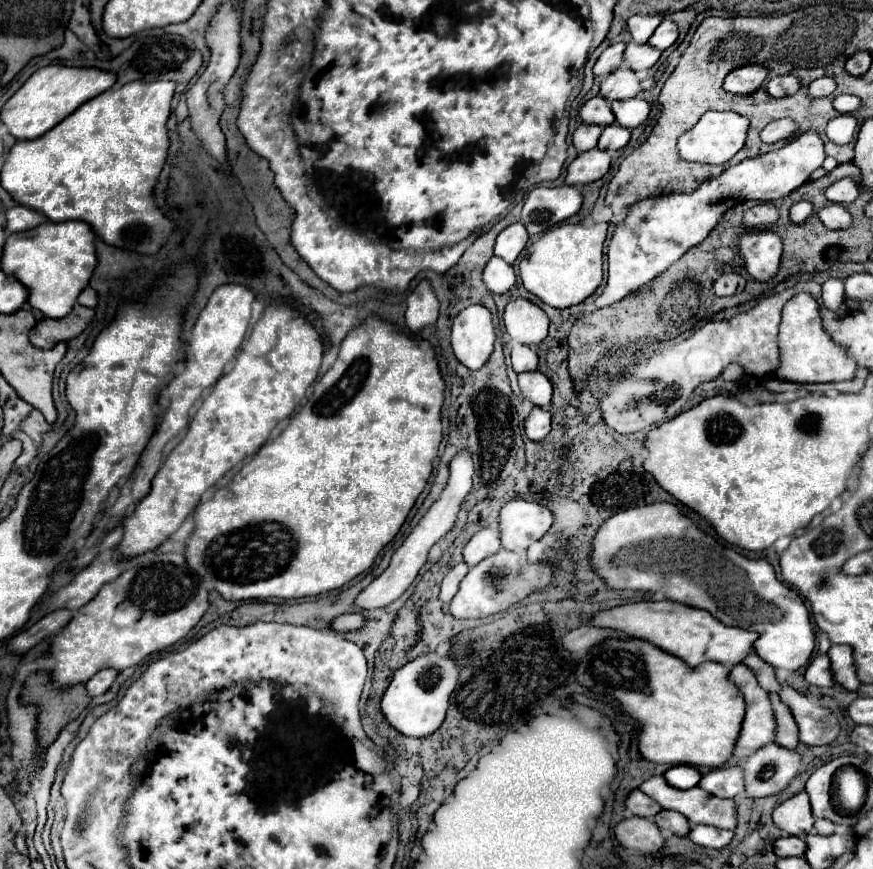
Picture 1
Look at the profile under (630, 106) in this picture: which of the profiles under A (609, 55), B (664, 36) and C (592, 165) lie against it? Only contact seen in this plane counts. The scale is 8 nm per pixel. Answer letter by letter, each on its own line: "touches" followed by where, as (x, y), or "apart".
A: apart
B: apart
C: apart

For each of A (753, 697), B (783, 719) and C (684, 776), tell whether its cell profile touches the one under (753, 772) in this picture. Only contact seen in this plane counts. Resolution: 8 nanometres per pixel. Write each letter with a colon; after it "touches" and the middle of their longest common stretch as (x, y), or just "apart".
A: touches (764, 746)
B: touches (784, 746)
C: apart

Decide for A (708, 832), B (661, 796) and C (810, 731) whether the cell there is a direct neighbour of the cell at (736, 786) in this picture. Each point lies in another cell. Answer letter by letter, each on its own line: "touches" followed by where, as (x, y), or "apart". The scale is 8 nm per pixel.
A: apart
B: touches (712, 794)
C: apart

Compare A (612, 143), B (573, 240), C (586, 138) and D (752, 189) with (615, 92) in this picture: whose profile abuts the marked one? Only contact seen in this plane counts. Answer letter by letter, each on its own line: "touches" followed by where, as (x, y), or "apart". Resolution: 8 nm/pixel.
A: apart
B: apart
C: apart
D: apart

